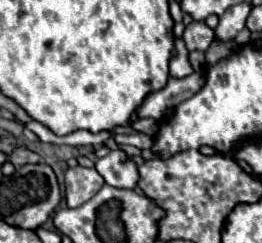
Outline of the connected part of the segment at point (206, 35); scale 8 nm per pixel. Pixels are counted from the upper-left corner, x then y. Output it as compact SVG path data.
M192 22L184 30L184 42L190 52L194 50L194 44L200 44L202 52L208 50L212 40L214 40L214 30L210 26L206 26L204 22Z

